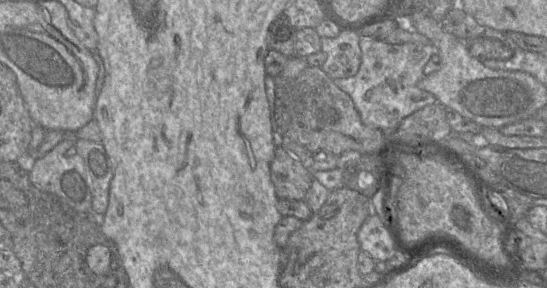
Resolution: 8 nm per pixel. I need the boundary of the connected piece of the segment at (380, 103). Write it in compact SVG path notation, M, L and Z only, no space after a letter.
M360 36L359 45L361 64L358 72L348 78L335 79L334 83L352 98L365 125L380 130L394 130L407 116L438 102L432 93L417 86L424 77L424 66L438 53L434 44L392 44L371 36Z

